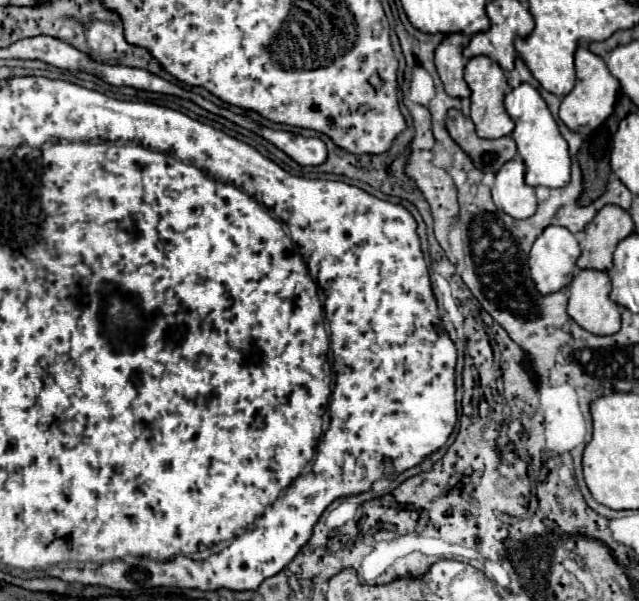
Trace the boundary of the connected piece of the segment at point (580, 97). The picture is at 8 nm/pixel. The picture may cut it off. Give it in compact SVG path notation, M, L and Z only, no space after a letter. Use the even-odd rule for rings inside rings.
M586 45L578 47L574 61L576 61L576 85L560 105L560 119L570 131L590 135L612 115L620 83L610 75L606 63L598 55L594 55Z

